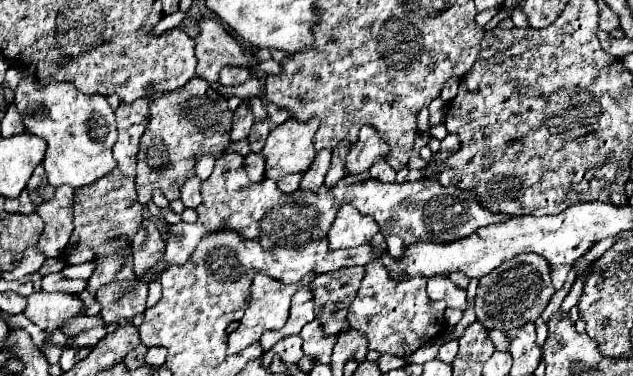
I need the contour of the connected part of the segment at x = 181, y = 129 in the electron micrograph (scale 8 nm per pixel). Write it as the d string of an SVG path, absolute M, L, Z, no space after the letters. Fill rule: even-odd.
M193 76L183 88L179 88L179 92L167 92L163 96L155 96L151 100L151 120L147 124L147 130L141 136L141 148L139 148L139 156L137 156L137 200L141 204L147 204L151 200L153 190L161 190L165 194L167 200L175 200L179 198L179 184L183 184L183 180L189 180L195 176L193 172L193 162L195 162L195 152L201 146L207 146L207 152L217 156L219 152L223 152L229 146L229 130L231 130L231 116L233 112L229 112L227 108L227 100L223 96L219 96L209 82Z

